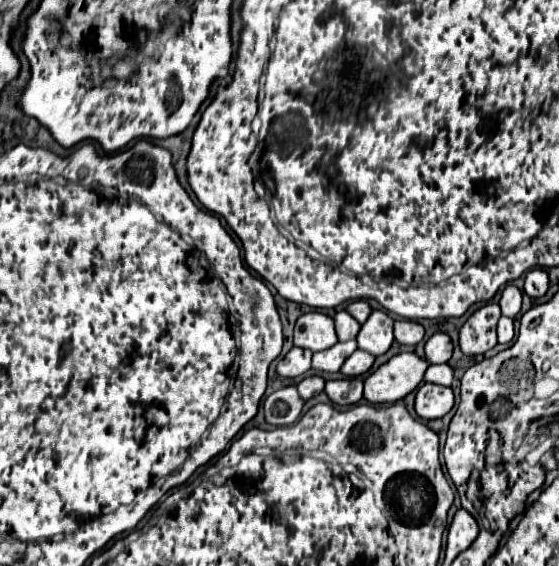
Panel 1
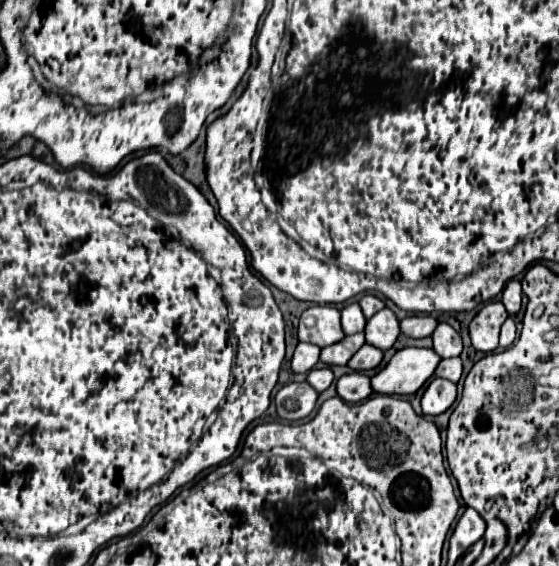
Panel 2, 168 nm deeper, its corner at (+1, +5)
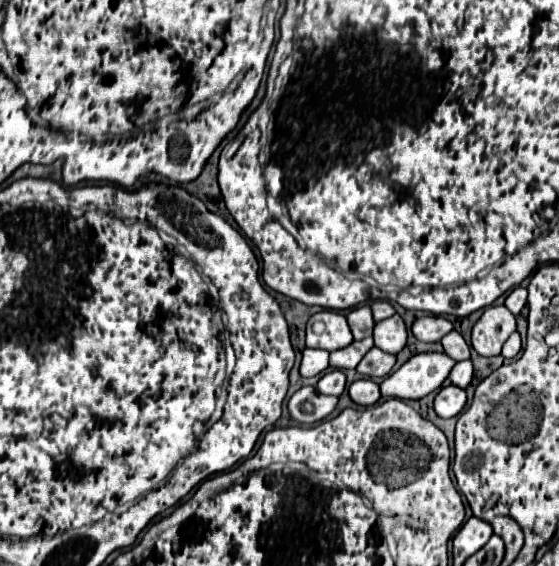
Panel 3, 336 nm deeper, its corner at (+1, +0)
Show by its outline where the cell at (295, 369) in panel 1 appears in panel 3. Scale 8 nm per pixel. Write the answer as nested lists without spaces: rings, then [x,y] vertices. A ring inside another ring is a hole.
[[[306,348],[302,352],[302,362],[300,362],[300,374],[304,378],[316,376],[328,368],[328,352],[326,350],[314,350]]]

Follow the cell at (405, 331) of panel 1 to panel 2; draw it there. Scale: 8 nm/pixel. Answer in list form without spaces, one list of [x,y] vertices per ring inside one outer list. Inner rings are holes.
[[[412,315],[400,321],[400,329],[408,337],[428,337],[434,333],[438,321],[432,315]]]

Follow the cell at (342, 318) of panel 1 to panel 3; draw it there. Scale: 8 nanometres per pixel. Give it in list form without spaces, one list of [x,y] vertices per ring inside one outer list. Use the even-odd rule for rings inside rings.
[[[358,306],[358,308],[354,308],[346,318],[348,318],[348,326],[352,330],[354,340],[362,340],[366,336],[372,336],[374,320],[372,320],[370,306]]]

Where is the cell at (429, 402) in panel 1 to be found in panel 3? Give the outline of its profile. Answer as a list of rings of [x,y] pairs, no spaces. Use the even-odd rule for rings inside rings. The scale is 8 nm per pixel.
[[[448,384],[438,390],[434,398],[434,412],[440,418],[452,418],[460,414],[464,404],[466,404],[466,392],[454,384]]]

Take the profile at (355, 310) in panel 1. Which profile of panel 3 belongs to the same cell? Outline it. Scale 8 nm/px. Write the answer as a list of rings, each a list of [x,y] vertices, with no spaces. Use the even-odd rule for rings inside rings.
[[[376,300],[376,302],[372,302],[370,308],[372,308],[374,322],[380,322],[380,320],[384,320],[384,318],[390,318],[390,316],[396,312],[388,300]]]

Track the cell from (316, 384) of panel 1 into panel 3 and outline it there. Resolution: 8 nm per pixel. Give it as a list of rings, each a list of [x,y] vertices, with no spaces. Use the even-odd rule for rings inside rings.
[[[328,370],[316,384],[316,390],[320,394],[332,394],[332,396],[340,396],[342,390],[346,386],[346,376],[342,370]]]

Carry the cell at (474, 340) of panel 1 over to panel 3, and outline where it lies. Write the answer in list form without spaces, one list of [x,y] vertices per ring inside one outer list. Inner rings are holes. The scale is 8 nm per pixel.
[[[488,306],[480,320],[472,328],[472,348],[480,356],[498,356],[502,350],[502,344],[508,340],[508,336],[516,330],[516,318],[506,306]]]

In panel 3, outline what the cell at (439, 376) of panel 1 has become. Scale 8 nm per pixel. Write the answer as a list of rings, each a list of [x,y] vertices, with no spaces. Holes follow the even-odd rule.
[[[462,360],[462,362],[456,362],[456,366],[452,368],[450,372],[450,382],[458,388],[466,388],[472,380],[472,362],[470,360]]]

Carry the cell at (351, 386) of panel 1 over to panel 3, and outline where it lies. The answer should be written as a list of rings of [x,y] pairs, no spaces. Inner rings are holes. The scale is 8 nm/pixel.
[[[368,378],[352,382],[350,388],[348,388],[348,394],[360,406],[372,406],[372,404],[376,404],[380,400],[378,384],[374,380],[368,380]]]

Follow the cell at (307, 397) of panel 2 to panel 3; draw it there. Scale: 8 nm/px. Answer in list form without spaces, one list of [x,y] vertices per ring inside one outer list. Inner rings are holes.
[[[302,386],[288,400],[290,418],[300,424],[314,424],[324,420],[336,406],[336,396],[324,396],[314,386]]]

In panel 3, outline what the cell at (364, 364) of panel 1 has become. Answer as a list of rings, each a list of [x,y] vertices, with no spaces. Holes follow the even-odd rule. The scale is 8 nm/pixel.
[[[372,348],[356,366],[356,372],[360,372],[366,378],[384,378],[390,374],[392,366],[396,362],[394,354],[386,354],[378,348]]]

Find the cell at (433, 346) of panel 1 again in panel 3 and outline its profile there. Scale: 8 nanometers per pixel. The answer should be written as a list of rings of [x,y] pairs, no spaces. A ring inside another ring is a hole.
[[[456,330],[448,332],[440,342],[442,342],[442,346],[444,346],[444,352],[446,352],[452,360],[460,362],[460,360],[468,360],[468,358],[470,358],[470,346],[464,342],[464,338],[462,338]]]

